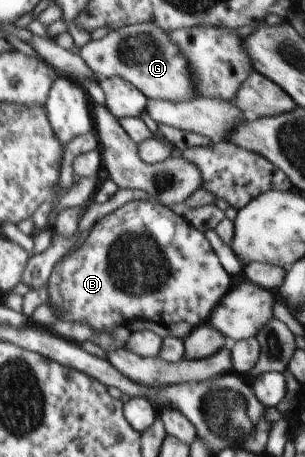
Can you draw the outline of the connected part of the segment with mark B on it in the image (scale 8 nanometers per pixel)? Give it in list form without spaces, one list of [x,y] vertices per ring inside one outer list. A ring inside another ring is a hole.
[[[148,199],[129,201],[94,223],[83,244],[54,266],[46,286],[48,303],[62,319],[84,324],[90,331],[112,333],[132,319],[154,321],[165,327],[180,321],[195,327],[203,325],[230,289],[230,276],[204,233],[156,199]]]

